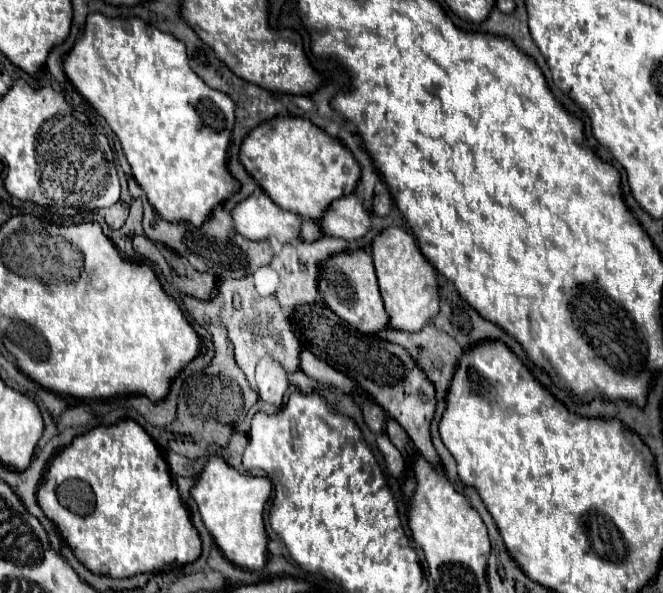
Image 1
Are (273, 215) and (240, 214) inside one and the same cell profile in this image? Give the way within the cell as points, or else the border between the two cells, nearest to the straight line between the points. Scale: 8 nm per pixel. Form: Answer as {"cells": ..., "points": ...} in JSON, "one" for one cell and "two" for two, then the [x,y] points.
{"cells":"one","points":[[257,219]]}

